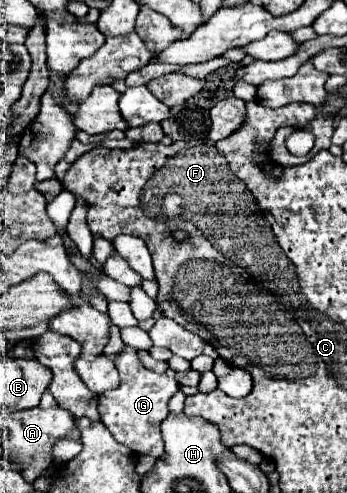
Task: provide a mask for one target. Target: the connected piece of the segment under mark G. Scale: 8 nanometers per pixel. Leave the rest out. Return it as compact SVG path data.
M126 346L126 350L116 358L116 368L120 372L120 388L108 390L98 398L102 422L112 432L112 436L132 452L158 458L164 452L160 422L168 416L168 400L180 390L180 386L174 378L144 368L136 356L136 350L130 346Z

